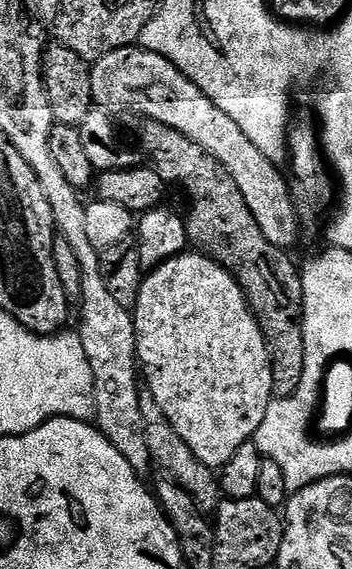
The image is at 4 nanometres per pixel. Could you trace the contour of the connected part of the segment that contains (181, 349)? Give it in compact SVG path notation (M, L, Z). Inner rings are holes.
M187 250L180 256L173 256L171 260L164 262L159 268L153 269L143 279L140 286L140 298L132 310L132 315L136 330L138 362L141 375L144 377L145 387L152 394L152 398L156 398L156 406L160 406L160 410L164 410L164 418L168 418L168 422L172 422L172 430L176 430L176 434L180 434L180 438L184 438L188 450L192 450L192 454L196 454L196 458L200 458L200 462L204 462L209 468L221 470L228 462L228 458L232 458L232 454L236 454L236 450L240 450L240 446L253 441L256 430L260 430L260 422L264 422L264 414L268 414L271 400L275 399L272 390L272 366L270 365L270 355L266 349L266 339L240 290L240 286L235 282L234 275L221 268L214 260L203 256L202 253Z

